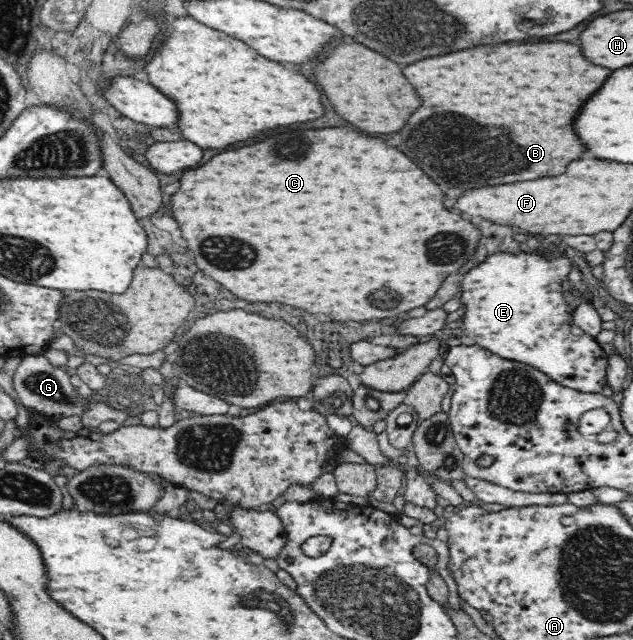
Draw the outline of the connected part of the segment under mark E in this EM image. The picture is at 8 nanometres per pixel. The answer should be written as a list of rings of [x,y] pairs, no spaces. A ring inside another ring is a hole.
[[[523,246],[519,254],[495,252],[485,262],[469,269],[462,280],[461,303],[465,305],[464,335],[501,358],[522,362],[547,375],[561,386],[583,393],[601,393],[606,382],[607,353],[591,335],[583,332],[573,320],[563,298],[561,281],[572,271],[571,260],[562,249],[531,251]]]

